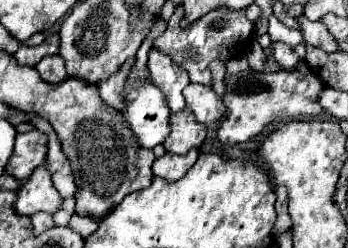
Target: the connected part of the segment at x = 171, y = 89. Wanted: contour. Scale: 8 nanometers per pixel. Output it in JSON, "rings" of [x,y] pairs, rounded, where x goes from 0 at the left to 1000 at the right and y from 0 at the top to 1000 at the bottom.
{"rings":[[[454,198],[431,206],[425,278],[431,278],[431,319],[471,367],[494,456],[523,448],[529,440],[523,359],[546,335],[540,294],[529,278],[517,278],[486,222],[471,222]]]}

